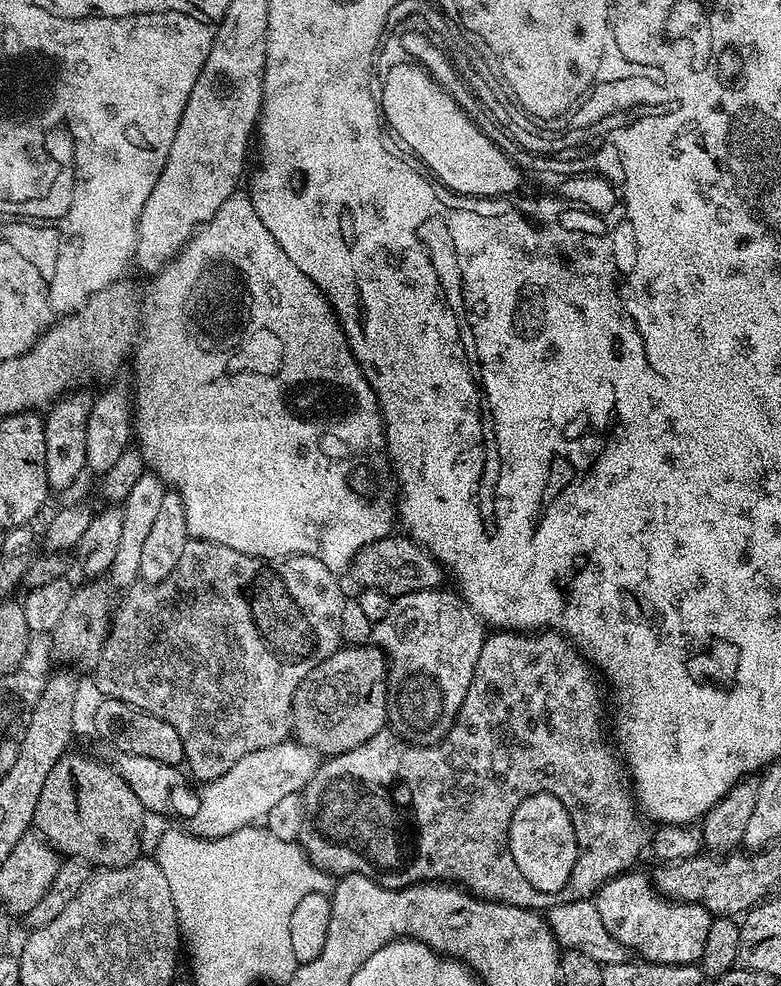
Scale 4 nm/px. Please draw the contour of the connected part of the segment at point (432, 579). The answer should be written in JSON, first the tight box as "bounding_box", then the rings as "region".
{"bounding_box":[350,534,446,598],"region":[[[384,534],[379,540],[366,545],[352,559],[350,573],[360,583],[361,589],[379,588],[389,598],[405,596],[411,592],[427,592],[441,587],[446,580],[446,572],[430,553],[421,548],[415,540],[407,535]]]}

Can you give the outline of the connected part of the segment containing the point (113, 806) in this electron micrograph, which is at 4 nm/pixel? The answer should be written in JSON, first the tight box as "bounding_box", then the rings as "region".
{"bounding_box":[32,750,146,869],"region":[[[72,750],[54,762],[46,782],[42,782],[32,822],[35,831],[61,857],[86,860],[89,865],[105,869],[121,868],[141,859],[140,831],[144,828],[144,816],[146,810],[138,802],[138,794],[126,786],[111,763],[103,764]]]}

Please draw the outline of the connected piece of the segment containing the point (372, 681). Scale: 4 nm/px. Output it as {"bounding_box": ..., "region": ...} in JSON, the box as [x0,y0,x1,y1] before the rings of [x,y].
{"bounding_box":[294,643,388,758],"region":[[[375,643],[341,646],[330,654],[328,663],[320,665],[296,696],[294,728],[299,729],[301,740],[314,745],[317,757],[327,758],[346,754],[362,742],[370,742],[374,734],[385,731],[388,724],[388,658],[384,649]]]}

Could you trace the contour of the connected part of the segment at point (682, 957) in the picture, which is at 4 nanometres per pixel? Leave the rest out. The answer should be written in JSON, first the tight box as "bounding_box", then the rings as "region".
{"bounding_box":[594,870,713,964],"region":[[[637,870],[621,872],[620,875],[606,880],[594,893],[594,903],[602,918],[602,926],[626,946],[629,953],[636,952],[641,961],[650,963],[696,964],[702,958],[702,946],[706,946],[706,933],[710,930],[713,915],[697,904],[683,904],[680,900],[669,900],[656,891],[651,879]]]}

